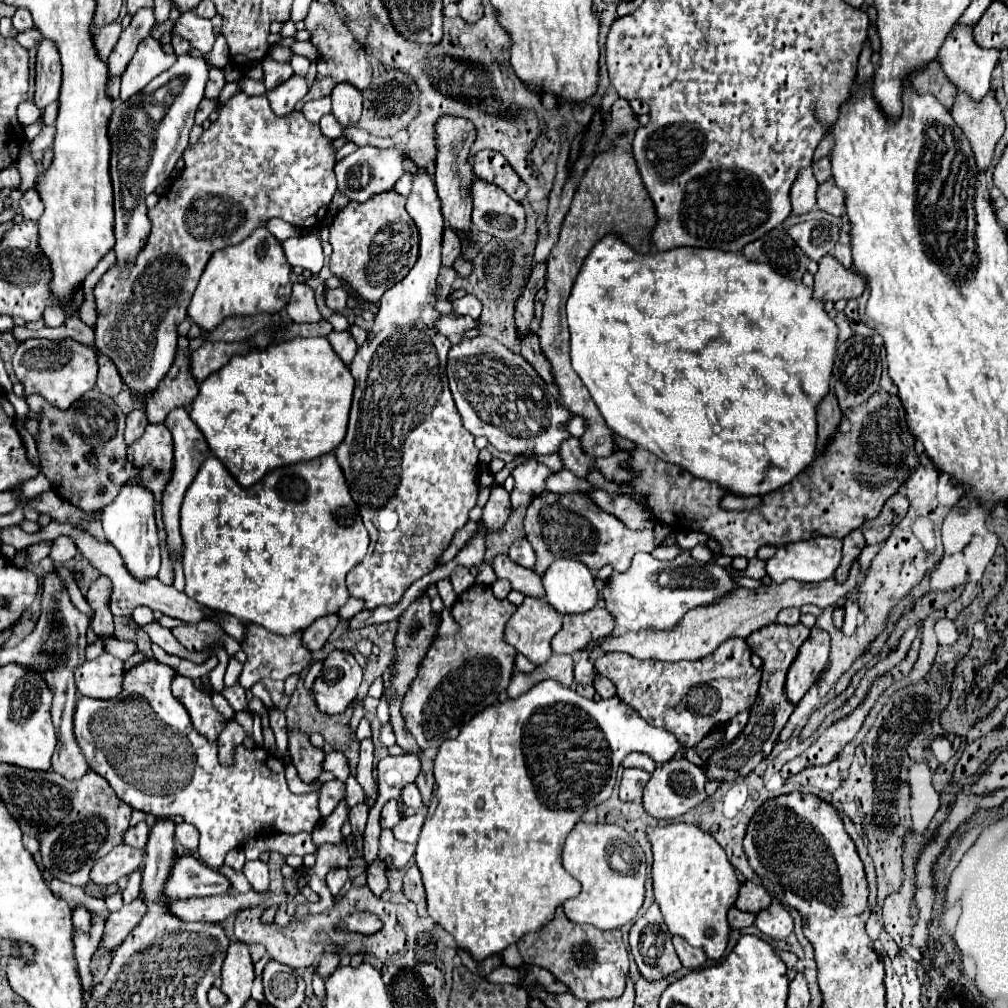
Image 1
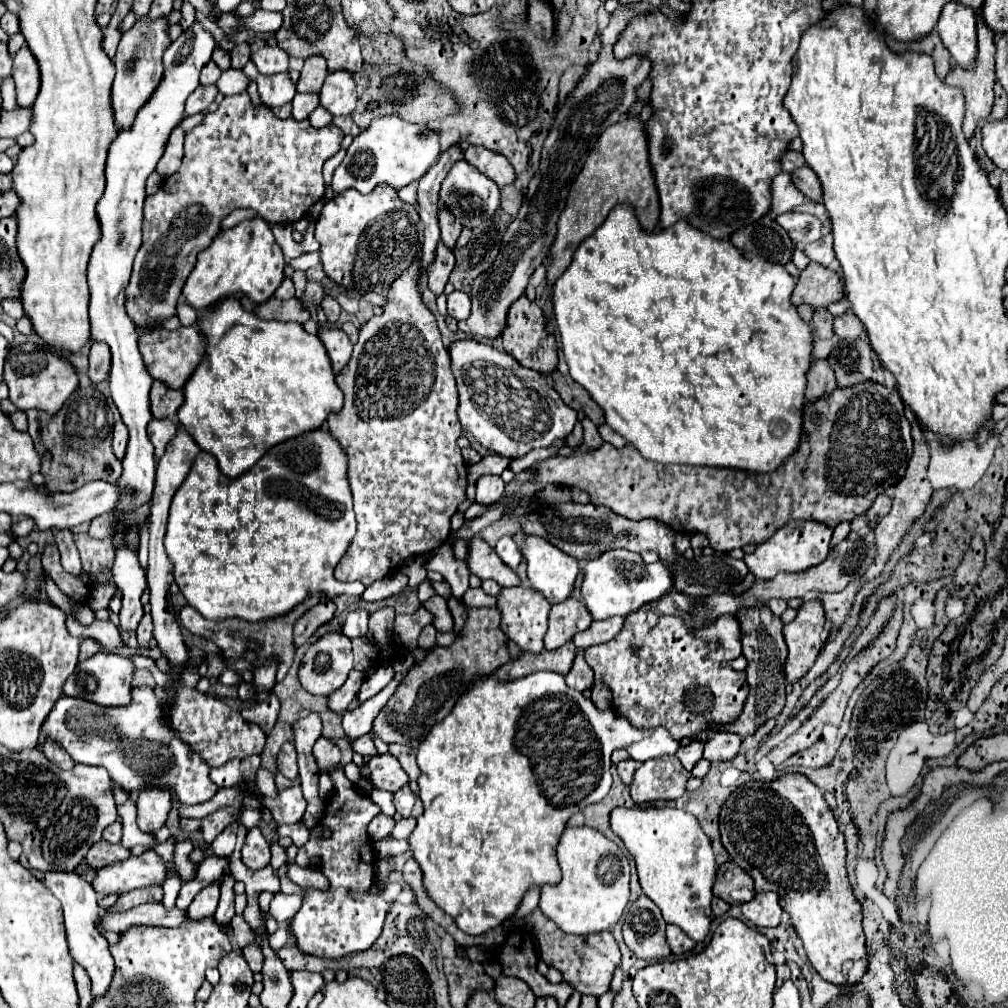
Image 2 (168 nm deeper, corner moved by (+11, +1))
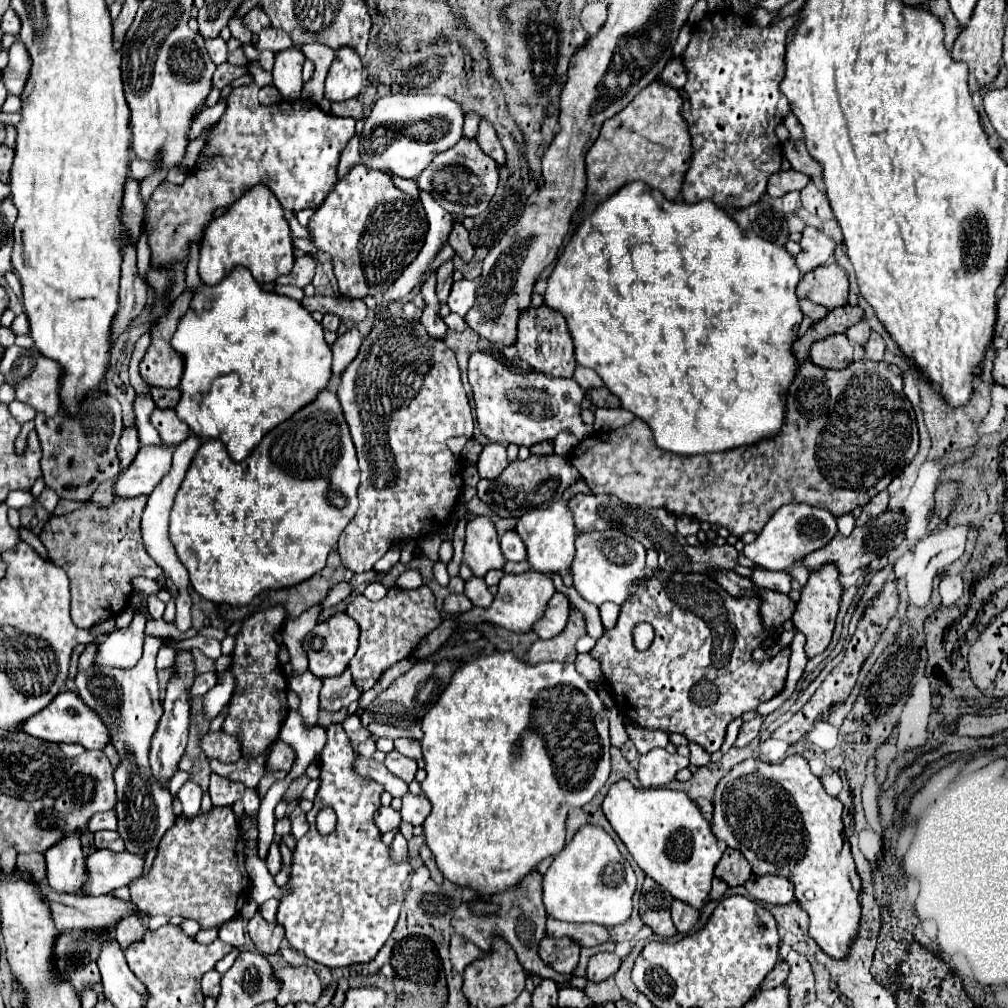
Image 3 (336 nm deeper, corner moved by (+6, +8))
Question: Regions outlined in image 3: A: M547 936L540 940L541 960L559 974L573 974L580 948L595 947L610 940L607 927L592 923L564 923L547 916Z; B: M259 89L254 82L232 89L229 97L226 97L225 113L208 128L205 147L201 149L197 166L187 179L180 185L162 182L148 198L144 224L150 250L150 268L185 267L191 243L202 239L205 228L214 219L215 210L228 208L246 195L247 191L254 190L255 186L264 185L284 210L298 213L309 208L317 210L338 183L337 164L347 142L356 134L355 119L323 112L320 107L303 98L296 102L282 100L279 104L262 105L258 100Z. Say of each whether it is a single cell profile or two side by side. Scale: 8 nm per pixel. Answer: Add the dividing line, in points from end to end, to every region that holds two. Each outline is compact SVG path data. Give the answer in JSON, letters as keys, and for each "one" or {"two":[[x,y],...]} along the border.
{"A":{"two":[[547,936],[556,938],[567,937],[576,942],[580,947]]},"B":"one"}

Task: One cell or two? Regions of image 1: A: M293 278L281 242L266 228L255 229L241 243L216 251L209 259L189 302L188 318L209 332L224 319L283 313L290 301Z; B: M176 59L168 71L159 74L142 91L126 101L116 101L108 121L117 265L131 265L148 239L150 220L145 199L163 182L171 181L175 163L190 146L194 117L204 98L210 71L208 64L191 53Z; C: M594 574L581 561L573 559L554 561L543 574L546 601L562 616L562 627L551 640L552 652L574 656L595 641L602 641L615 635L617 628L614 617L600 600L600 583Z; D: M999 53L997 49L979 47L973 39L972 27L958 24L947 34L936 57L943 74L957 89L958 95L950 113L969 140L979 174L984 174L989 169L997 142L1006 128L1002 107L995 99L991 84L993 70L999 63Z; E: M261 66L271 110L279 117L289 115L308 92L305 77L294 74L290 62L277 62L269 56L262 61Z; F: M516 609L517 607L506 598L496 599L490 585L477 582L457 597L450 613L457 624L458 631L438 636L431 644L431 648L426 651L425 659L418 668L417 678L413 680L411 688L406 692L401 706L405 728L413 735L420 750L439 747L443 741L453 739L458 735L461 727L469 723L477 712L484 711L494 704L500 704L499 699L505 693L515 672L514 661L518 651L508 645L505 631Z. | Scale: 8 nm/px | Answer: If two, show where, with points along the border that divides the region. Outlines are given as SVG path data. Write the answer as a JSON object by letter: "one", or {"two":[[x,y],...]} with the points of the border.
{"A":"one","B":"one","C":{"two":[[600,601],[582,613],[570,613],[562,616]]},"D":{"two":[[992,90],[978,102],[974,101],[964,92],[958,92]]},"E":{"two":[[293,73],[287,80],[266,91]]},"F":"one"}

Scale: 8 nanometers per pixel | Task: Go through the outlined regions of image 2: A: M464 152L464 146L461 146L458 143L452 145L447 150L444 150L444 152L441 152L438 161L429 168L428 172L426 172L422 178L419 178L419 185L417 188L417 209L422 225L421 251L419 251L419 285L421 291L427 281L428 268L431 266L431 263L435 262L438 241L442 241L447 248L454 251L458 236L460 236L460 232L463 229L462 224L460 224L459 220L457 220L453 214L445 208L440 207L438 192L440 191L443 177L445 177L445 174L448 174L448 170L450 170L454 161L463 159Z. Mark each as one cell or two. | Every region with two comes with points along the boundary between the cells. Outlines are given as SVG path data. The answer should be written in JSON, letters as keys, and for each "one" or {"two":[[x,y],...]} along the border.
{"A":{"two":[[439,206],[438,227],[441,240]]}}

